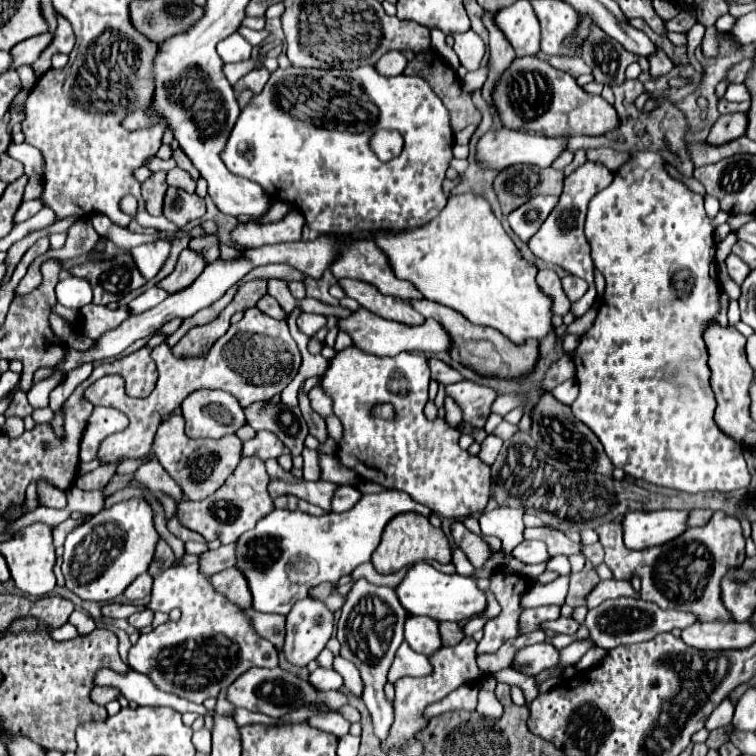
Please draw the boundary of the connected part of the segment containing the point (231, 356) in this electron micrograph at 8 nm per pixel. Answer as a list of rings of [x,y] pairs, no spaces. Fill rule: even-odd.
[[[248,308],[244,312],[244,318],[238,324],[232,324],[228,332],[218,338],[204,356],[178,358],[172,354],[168,344],[160,344],[152,350],[152,358],[158,364],[158,382],[154,392],[146,398],[126,396],[124,381],[118,375],[106,375],[86,390],[86,398],[92,404],[118,408],[130,418],[130,426],[124,432],[112,434],[100,444],[100,464],[146,456],[152,448],[152,440],[162,422],[162,416],[174,412],[182,400],[192,394],[192,390],[220,388],[224,392],[230,392],[242,408],[248,408],[254,402],[268,400],[272,394],[282,392],[300,368],[300,350],[290,336],[288,324],[270,318],[260,308]]]

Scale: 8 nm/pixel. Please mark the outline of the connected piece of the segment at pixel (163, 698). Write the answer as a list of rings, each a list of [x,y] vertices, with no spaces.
[[[98,670],[94,682],[96,682],[96,686],[118,688],[120,694],[126,696],[130,702],[134,700],[142,706],[144,704],[160,704],[160,706],[170,706],[181,714],[192,712],[203,717],[207,714],[211,717],[214,716],[214,712],[207,710],[203,704],[194,704],[176,696],[176,694],[168,694],[168,692],[158,690],[146,674],[138,674],[134,670],[128,670],[126,674],[118,674],[114,670]]]

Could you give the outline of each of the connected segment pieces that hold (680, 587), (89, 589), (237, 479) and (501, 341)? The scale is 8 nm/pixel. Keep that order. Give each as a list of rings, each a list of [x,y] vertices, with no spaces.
[[[714,512],[708,526],[690,528],[676,542],[668,546],[654,546],[644,550],[630,550],[622,540],[622,524],[606,522],[596,528],[596,534],[606,550],[606,564],[616,580],[630,580],[634,574],[642,578],[642,598],[658,604],[660,608],[688,610],[696,612],[700,622],[710,622],[714,618],[732,618],[724,604],[720,602],[720,578],[724,570],[740,566],[746,558],[744,536],[738,518],[730,518],[724,512]]]
[[[130,498],[130,500],[122,500],[114,504],[110,510],[98,512],[86,524],[74,528],[74,532],[70,532],[66,538],[64,562],[62,562],[62,572],[66,576],[66,588],[84,600],[94,600],[94,602],[114,600],[132,584],[132,580],[138,574],[148,570],[150,560],[154,558],[156,542],[158,542],[158,532],[152,522],[152,506],[146,500]]]
[[[242,458],[240,466],[228,476],[228,480],[208,498],[200,502],[180,502],[176,518],[182,526],[202,534],[206,542],[220,540],[222,544],[236,542],[246,530],[254,528],[256,522],[274,510],[272,498],[268,496],[268,474],[264,468],[264,462],[260,458]]]
[[[412,298],[410,304],[422,316],[436,318],[438,322],[442,322],[442,326],[452,334],[452,340],[454,340],[454,346],[450,350],[452,360],[476,370],[482,376],[518,378],[518,376],[526,376],[536,364],[536,358],[538,358],[538,342],[536,340],[526,340],[524,344],[514,344],[508,338],[504,338],[504,334],[500,334],[498,330],[492,330],[486,326],[476,326],[476,324],[468,322],[468,318],[464,318],[456,310],[442,306],[442,304],[436,304],[436,302],[430,302],[426,298],[422,298],[422,300]]]

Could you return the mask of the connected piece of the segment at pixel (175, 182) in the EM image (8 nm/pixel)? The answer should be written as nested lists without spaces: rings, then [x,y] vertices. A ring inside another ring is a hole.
[[[172,168],[172,170],[166,174],[166,182],[168,182],[168,186],[182,188],[182,190],[186,190],[188,194],[194,194],[194,190],[196,190],[196,182],[194,182],[188,174],[184,174],[184,170],[180,170],[180,168]]]

